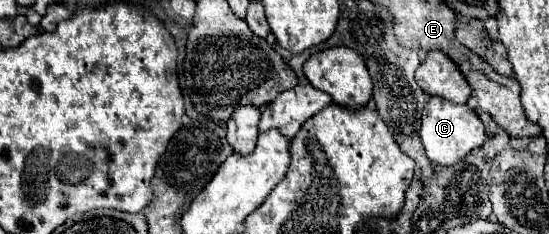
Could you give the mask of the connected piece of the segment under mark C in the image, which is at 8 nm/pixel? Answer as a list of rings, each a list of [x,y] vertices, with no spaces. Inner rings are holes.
[[[432,96],[428,98],[426,108],[422,112],[420,138],[426,148],[426,156],[432,162],[436,162],[438,166],[454,166],[454,162],[466,158],[466,154],[470,154],[474,148],[480,148],[486,142],[486,132],[482,120],[472,108],[468,108],[466,104],[452,104],[448,100]]]

